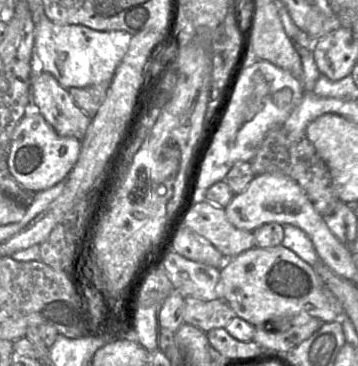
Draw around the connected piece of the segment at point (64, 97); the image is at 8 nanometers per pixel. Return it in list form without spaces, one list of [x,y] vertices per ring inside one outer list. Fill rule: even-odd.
[[[42,70],[35,71],[31,80],[31,102],[58,135],[74,137],[80,141],[84,138],[91,118],[75,104],[67,89],[51,74]]]

